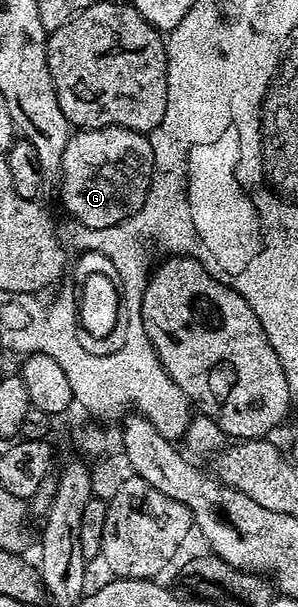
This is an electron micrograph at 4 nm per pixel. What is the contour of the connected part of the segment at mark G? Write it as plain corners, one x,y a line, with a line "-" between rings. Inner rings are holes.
127,127
78,129
58,162
58,195
69,218
92,229
108,229
135,215
144,205
154,172
154,154
143,132

